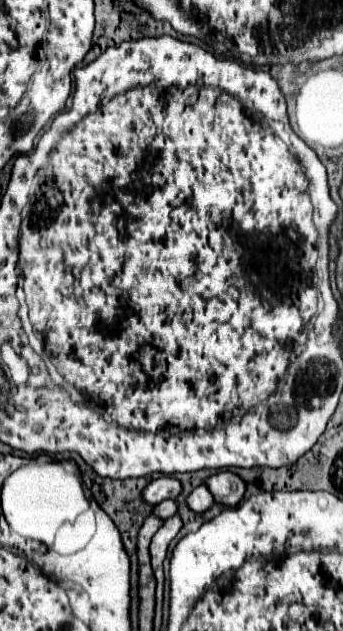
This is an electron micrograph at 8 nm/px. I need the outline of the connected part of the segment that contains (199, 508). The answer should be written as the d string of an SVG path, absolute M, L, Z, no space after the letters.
M198 486L190 492L190 496L186 498L186 506L192 510L192 512L198 512L202 514L204 510L208 510L212 506L212 494L208 492L206 486Z

